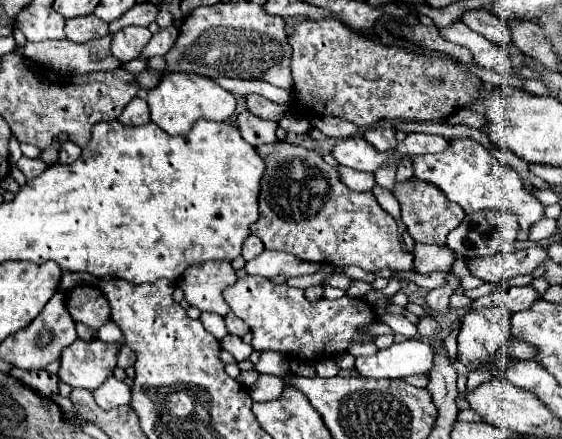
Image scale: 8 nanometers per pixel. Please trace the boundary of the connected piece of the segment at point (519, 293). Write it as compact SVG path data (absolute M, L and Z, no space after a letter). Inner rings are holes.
M526 285L526 287L504 287L504 289L492 291L484 297L478 297L476 301L472 301L472 309L502 305L508 311L516 313L516 311L530 309L534 305L534 301L538 301L538 299L540 299L540 295L530 285Z

